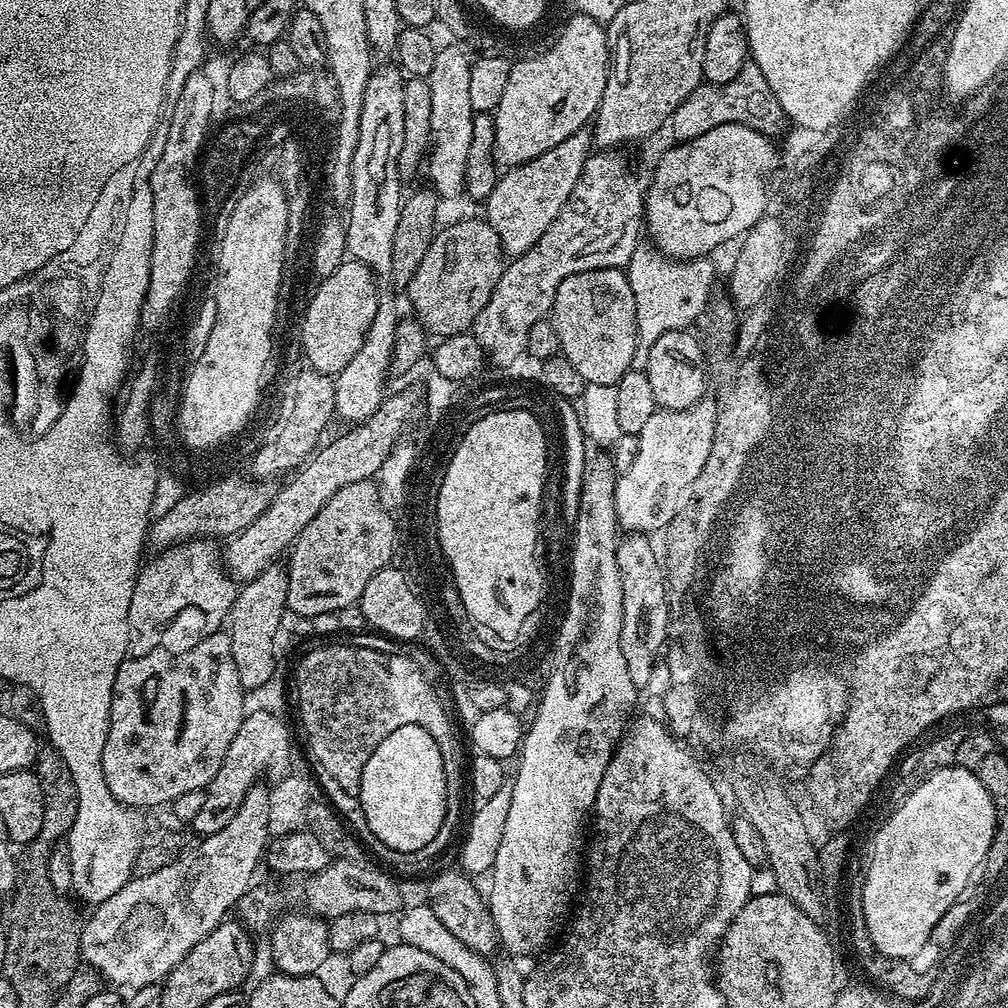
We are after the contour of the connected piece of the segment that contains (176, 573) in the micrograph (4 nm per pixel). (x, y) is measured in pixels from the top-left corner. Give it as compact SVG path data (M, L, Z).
M208 538L185 542L157 555L160 557L153 564L141 567L132 588L128 615L128 647L135 655L145 656L157 650L185 652L202 638L221 631L238 588L224 566L221 549L212 544Z

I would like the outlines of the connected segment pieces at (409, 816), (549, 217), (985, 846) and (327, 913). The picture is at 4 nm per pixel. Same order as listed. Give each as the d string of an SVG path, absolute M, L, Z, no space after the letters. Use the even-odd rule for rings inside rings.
M398 726L370 754L358 793L367 825L391 850L414 852L432 843L447 814L446 775L438 742L422 726Z
M581 130L566 138L566 142L558 142L558 146L546 150L546 154L509 167L509 172L497 179L486 201L486 219L490 226L494 226L509 257L526 254L526 250L530 250L534 242L550 230L550 222L554 222L562 206L566 206L566 198L570 198L570 190L574 190L582 174L582 166L588 161L593 148L593 133Z
M959 766L950 768L940 768L940 776L930 774L932 780L924 784L924 788L918 788L914 794L907 797L904 808L894 812L880 830L880 841L878 841L878 862L872 863L872 877L870 880L870 896L864 899L865 924L869 930L869 936L873 944L882 955L890 959L900 959L902 961L911 961L914 956L918 955L923 948L929 947L929 936L934 930L941 914L946 911L946 906L951 905L954 896L966 884L971 882L974 870L979 869L990 850L991 840L995 838L996 832L996 808L988 799L986 789L980 787L978 778L970 774L970 770Z
M333 859L322 870L305 875L297 888L292 888L288 896L297 900L301 909L307 910L317 918L331 922L334 918L342 918L342 914L354 914L354 910L362 910L366 914L374 914L387 918L391 912L399 913L400 888L383 872L383 867L375 868L372 864L364 864L363 859Z

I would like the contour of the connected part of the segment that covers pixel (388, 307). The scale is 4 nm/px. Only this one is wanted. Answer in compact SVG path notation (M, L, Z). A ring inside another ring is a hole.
M386 290L380 292L380 305L374 314L374 322L362 342L362 350L350 358L346 367L337 374L336 410L335 415L349 420L349 425L361 424L370 418L386 395L384 383L390 377L392 355L394 354L394 340L396 328L400 324L402 313L396 309L392 296Z

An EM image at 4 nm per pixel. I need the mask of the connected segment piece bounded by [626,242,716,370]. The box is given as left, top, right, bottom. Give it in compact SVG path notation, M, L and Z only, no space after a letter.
M651 243L638 244L626 267L630 290L634 290L636 307L636 349L632 359L633 369L644 369L650 346L654 346L654 342L658 342L662 334L679 328L691 329L692 323L705 315L709 307L708 299L712 300L714 296L712 283L716 280L716 268L710 261L708 258L673 260Z

